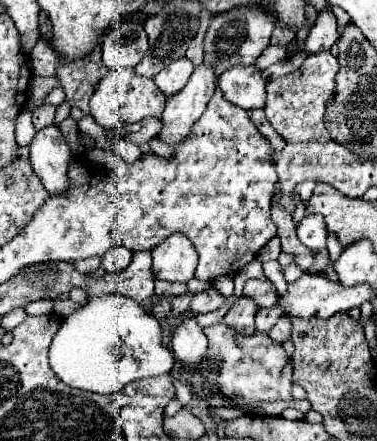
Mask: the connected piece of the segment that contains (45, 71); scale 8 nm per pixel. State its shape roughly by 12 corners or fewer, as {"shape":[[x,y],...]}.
{"shape":[[46,40],[30,52],[32,72],[56,76],[56,52]]}

